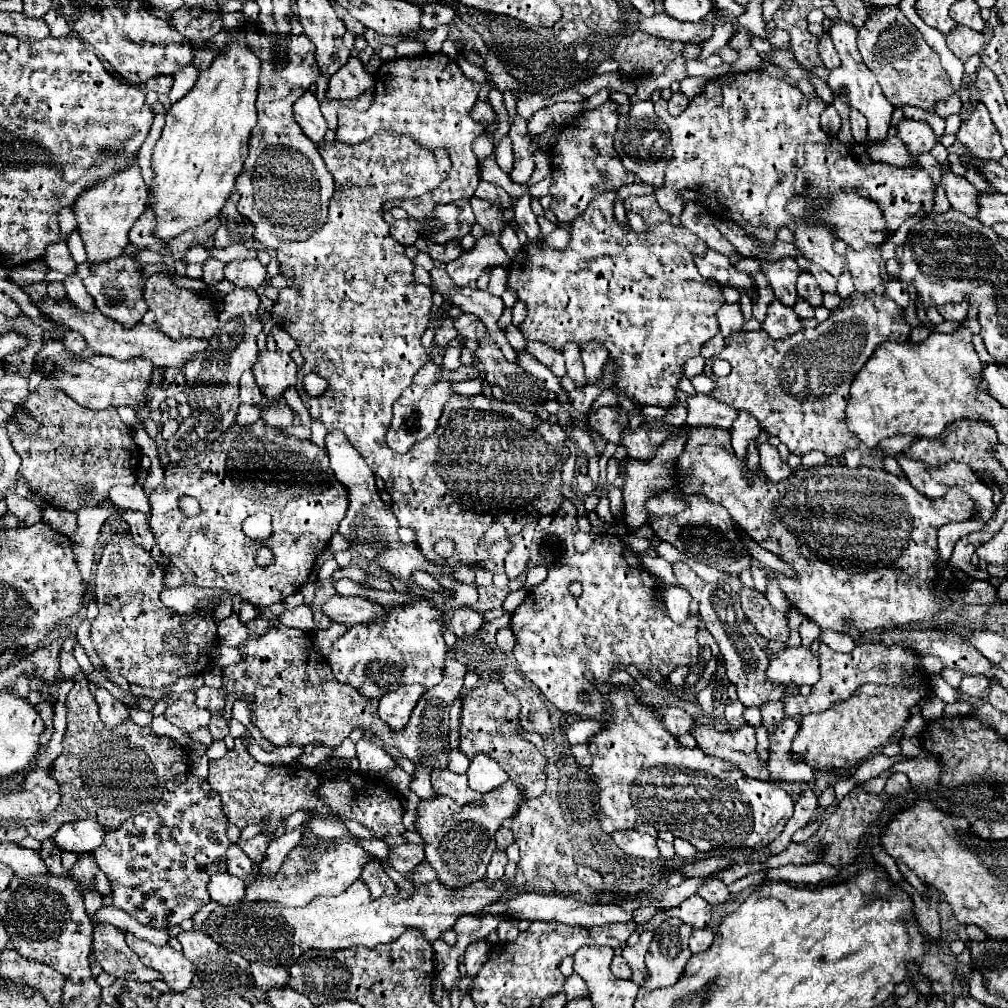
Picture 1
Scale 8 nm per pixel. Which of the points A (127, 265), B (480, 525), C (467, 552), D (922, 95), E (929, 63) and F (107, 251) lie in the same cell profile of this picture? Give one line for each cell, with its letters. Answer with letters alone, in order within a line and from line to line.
A
B C
D E
F

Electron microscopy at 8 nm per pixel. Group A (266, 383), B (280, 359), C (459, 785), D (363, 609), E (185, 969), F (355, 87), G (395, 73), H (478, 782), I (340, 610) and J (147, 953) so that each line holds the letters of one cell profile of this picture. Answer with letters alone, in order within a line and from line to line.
A B
C
D I
E J
F
G
H

